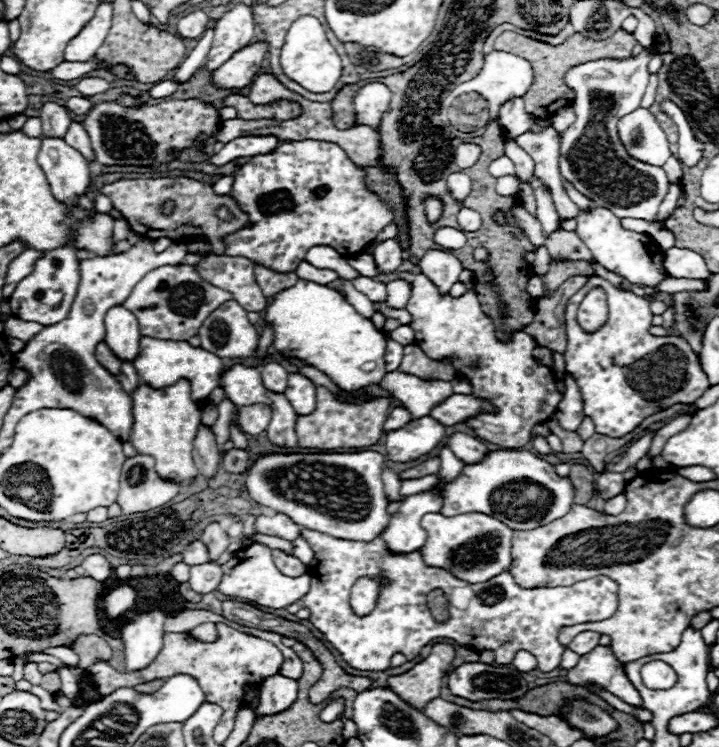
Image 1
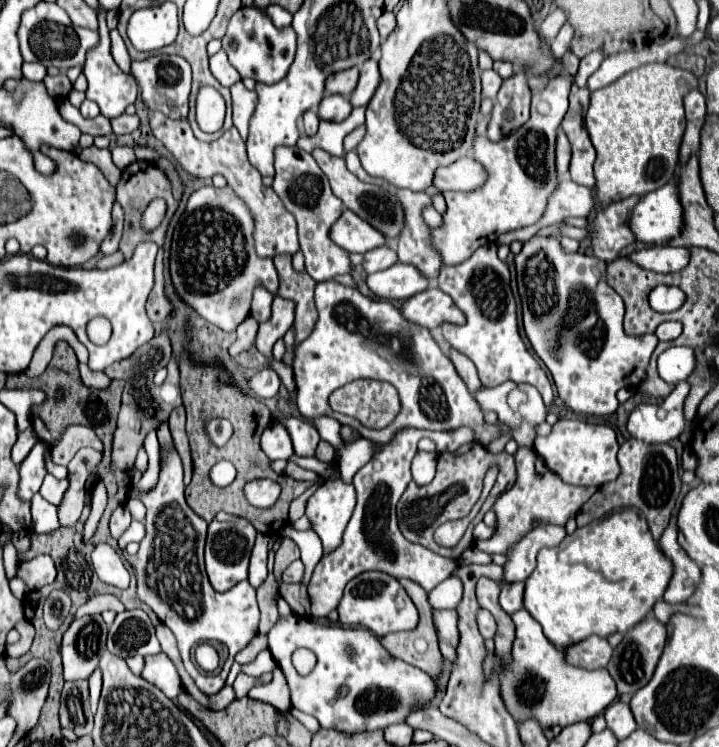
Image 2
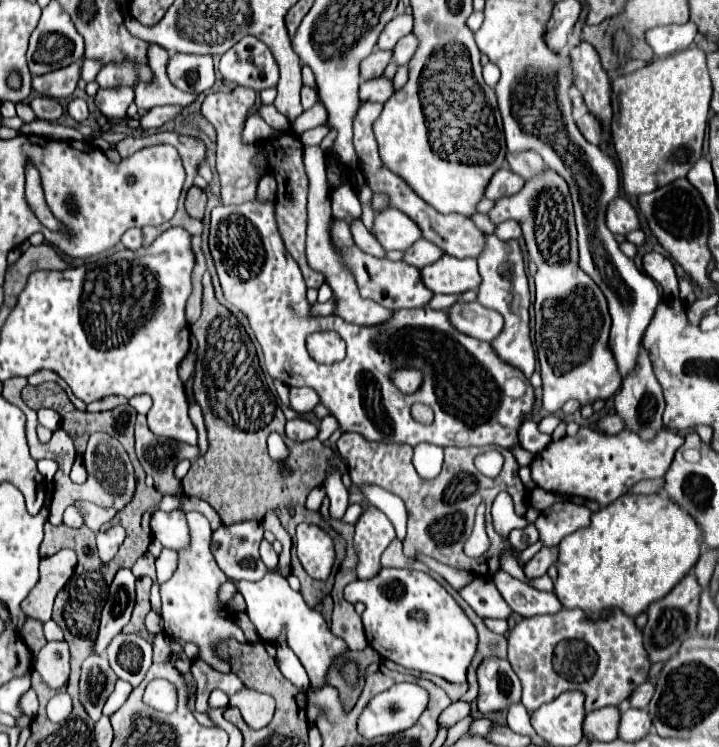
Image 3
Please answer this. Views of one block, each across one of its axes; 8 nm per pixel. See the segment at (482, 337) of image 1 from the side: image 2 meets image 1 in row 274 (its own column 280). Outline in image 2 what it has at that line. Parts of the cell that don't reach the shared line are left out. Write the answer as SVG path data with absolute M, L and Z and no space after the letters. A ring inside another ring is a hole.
M274 416L274 422L284 424L284 428L288 428L296 456L314 456L314 450L318 446L318 432L308 420L296 416Z

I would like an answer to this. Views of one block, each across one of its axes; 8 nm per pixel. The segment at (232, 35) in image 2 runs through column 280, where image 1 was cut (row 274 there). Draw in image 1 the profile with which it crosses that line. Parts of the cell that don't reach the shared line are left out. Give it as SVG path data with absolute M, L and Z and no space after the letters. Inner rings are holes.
M62 246L46 252L44 258L40 258L34 264L34 270L18 282L16 290L8 298L8 304L12 308L12 316L26 320L26 322L38 322L42 326L56 324L68 316L70 304L76 294L76 284L80 278L78 272L78 258L76 258L76 248L72 246Z

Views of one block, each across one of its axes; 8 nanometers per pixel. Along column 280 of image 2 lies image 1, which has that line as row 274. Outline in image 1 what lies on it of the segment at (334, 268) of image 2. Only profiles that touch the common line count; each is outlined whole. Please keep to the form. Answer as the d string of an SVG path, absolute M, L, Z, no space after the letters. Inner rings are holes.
M176 264L148 272L126 298L124 306L134 312L144 336L156 336L160 340L188 340L198 334L206 316L228 300L232 300L232 294L206 282L196 266Z

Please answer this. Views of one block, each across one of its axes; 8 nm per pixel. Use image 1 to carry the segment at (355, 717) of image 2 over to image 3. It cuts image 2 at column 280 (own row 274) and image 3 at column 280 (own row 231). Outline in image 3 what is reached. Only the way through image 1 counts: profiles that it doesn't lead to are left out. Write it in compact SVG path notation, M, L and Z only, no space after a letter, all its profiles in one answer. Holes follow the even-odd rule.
M266 574L258 582L248 582L248 580L230 580L230 582L244 596L246 606L248 606L246 612L250 612L250 620L258 628L258 634L264 642L274 642L276 636L280 634L282 624L288 624L288 644L290 644L290 648L294 650L294 654L300 658L302 666L306 668L306 672L310 676L310 684L316 686L316 688L322 688L326 670L332 664L332 660L338 654L348 650L346 644L330 632L324 618L316 610L312 610L304 602L302 594L294 592L288 586L288 580L280 574Z

